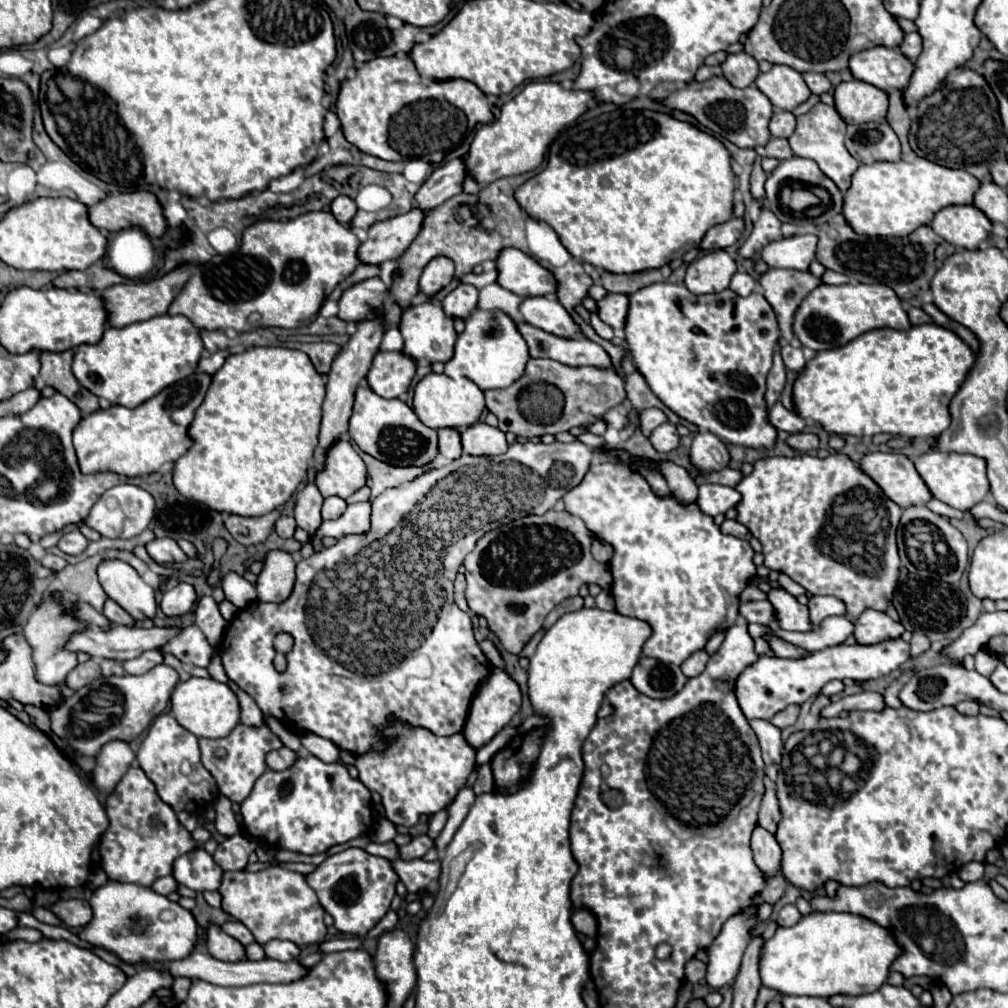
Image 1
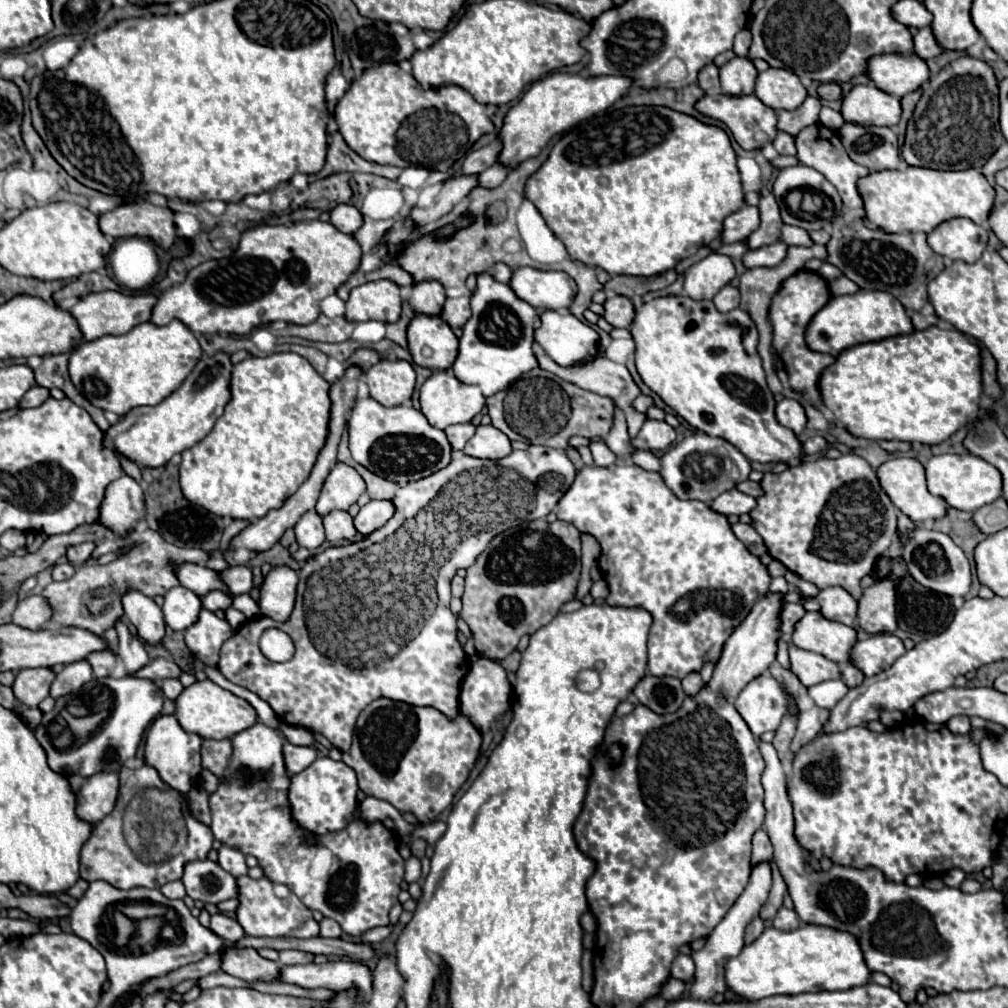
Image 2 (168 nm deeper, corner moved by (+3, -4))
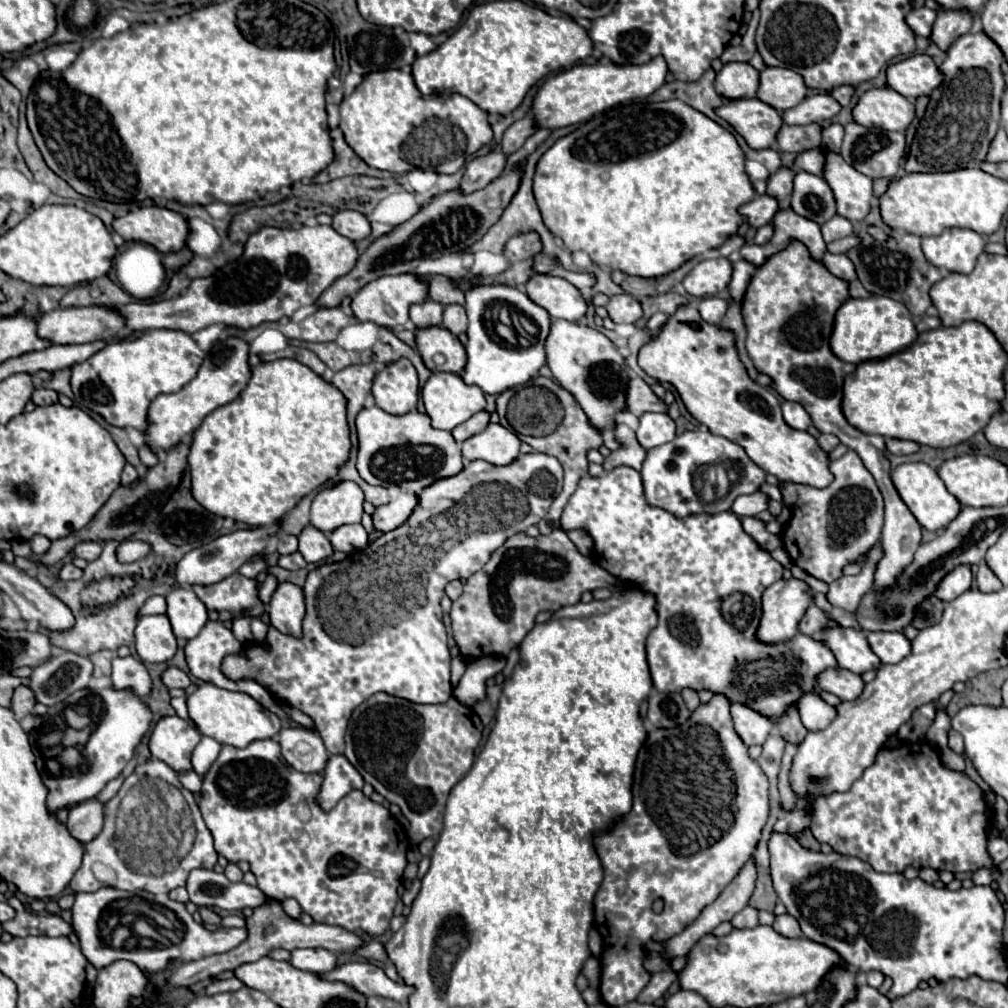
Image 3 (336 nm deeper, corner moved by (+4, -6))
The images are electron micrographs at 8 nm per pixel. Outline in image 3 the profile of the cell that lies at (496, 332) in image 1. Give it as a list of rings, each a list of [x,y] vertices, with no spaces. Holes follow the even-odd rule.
[[[473,285],[467,293],[465,293],[465,311],[469,317],[469,327],[467,327],[467,365],[461,373],[461,379],[467,385],[477,385],[483,389],[483,393],[489,395],[499,395],[505,389],[517,387],[527,383],[529,379],[537,377],[539,369],[545,363],[545,339],[549,333],[549,317],[547,311],[539,305],[535,305],[525,291],[517,289],[517,287],[509,287],[509,285]],[[509,303],[519,311],[527,311],[527,317],[533,319],[535,327],[537,327],[537,337],[533,337],[531,345],[521,345],[521,343],[507,343],[501,337],[497,337],[497,333],[493,331],[495,319],[497,319],[497,309]]]

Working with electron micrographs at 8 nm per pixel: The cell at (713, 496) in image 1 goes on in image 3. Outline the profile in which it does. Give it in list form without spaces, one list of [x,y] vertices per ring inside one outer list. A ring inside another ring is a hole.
[[[757,491],[757,493],[751,493],[751,495],[741,495],[735,499],[731,511],[739,517],[747,517],[747,515],[757,515],[761,511],[767,509],[767,495]]]

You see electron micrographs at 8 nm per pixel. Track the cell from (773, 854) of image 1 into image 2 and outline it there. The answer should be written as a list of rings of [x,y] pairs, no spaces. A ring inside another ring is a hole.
[[[760,863],[758,867],[754,867],[754,871],[750,875],[750,883],[742,891],[738,901],[732,905],[732,909],[726,913],[726,917],[716,925],[716,929],[708,935],[708,943],[700,951],[692,953],[692,959],[696,963],[696,975],[694,975],[694,981],[690,985],[690,997],[692,999],[712,1001],[712,997],[716,993],[724,993],[726,991],[724,963],[726,963],[728,957],[734,957],[734,955],[738,955],[742,951],[742,947],[744,947],[744,929],[758,915],[760,907],[764,905],[764,901],[768,897],[768,891],[770,891],[770,885],[772,885],[770,865],[768,863]]]

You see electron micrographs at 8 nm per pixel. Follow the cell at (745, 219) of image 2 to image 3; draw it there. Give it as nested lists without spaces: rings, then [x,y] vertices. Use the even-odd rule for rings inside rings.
[[[759,195],[753,201],[741,205],[739,213],[745,217],[747,225],[757,229],[757,227],[763,227],[765,223],[769,223],[773,219],[773,215],[777,213],[777,201],[769,195]]]

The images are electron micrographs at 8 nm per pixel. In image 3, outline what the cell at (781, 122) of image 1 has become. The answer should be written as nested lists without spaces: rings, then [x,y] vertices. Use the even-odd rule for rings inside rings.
[[[813,95],[805,97],[797,107],[791,107],[781,113],[785,125],[807,125],[823,123],[839,113],[839,103],[831,95]]]

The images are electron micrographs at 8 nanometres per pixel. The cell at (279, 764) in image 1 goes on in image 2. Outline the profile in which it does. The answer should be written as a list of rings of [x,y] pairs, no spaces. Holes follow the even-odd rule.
[[[284,741],[284,761],[286,761],[286,769],[292,775],[306,769],[316,757],[318,757],[318,749],[314,745],[308,745],[308,747],[300,745],[298,747],[298,745],[292,745],[292,743]]]

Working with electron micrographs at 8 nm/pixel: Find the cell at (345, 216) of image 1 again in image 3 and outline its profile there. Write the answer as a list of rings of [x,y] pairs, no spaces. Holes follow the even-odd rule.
[[[339,211],[339,213],[335,213],[331,227],[351,241],[361,241],[371,233],[371,225],[369,225],[367,217],[361,215],[359,211]]]

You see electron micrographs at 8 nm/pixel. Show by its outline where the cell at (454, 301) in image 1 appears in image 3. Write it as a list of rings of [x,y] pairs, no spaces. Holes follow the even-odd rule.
[[[447,305],[443,313],[443,327],[449,329],[453,335],[459,335],[467,327],[467,315],[461,305]]]

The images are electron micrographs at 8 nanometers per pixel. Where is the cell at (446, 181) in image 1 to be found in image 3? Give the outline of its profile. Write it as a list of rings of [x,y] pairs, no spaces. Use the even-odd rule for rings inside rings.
[[[523,117],[521,121],[515,121],[505,133],[503,133],[503,141],[501,141],[501,151],[505,155],[515,153],[529,135],[533,135],[537,129],[533,127],[533,119]]]

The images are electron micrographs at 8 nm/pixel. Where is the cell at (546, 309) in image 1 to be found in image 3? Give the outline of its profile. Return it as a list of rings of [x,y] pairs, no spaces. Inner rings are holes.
[[[553,319],[551,331],[545,341],[547,365],[553,377],[573,393],[577,403],[589,415],[589,421],[599,431],[611,429],[615,425],[615,417],[625,409],[625,383],[629,381],[625,373],[625,359],[617,353],[615,345],[599,331],[581,323]]]

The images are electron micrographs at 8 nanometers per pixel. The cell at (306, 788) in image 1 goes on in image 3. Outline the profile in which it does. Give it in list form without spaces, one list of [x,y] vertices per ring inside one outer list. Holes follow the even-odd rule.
[[[343,755],[329,757],[325,769],[321,771],[321,777],[323,783],[317,793],[317,803],[323,811],[331,811],[345,795],[349,795],[353,789],[363,787],[359,771]]]

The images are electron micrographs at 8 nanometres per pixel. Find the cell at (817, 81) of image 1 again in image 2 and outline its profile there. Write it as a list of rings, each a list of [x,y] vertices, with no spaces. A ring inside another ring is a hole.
[[[824,83],[818,87],[818,95],[826,101],[836,101],[842,99],[842,87],[838,83]]]

